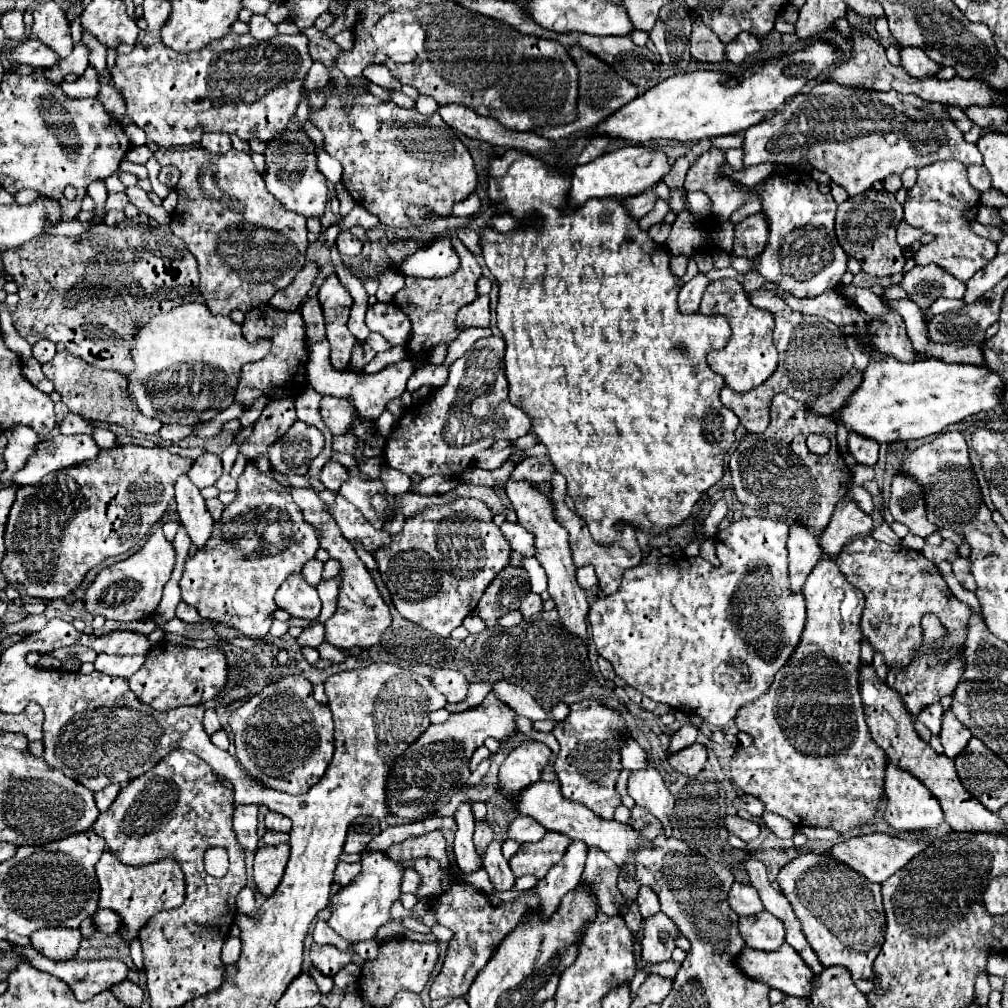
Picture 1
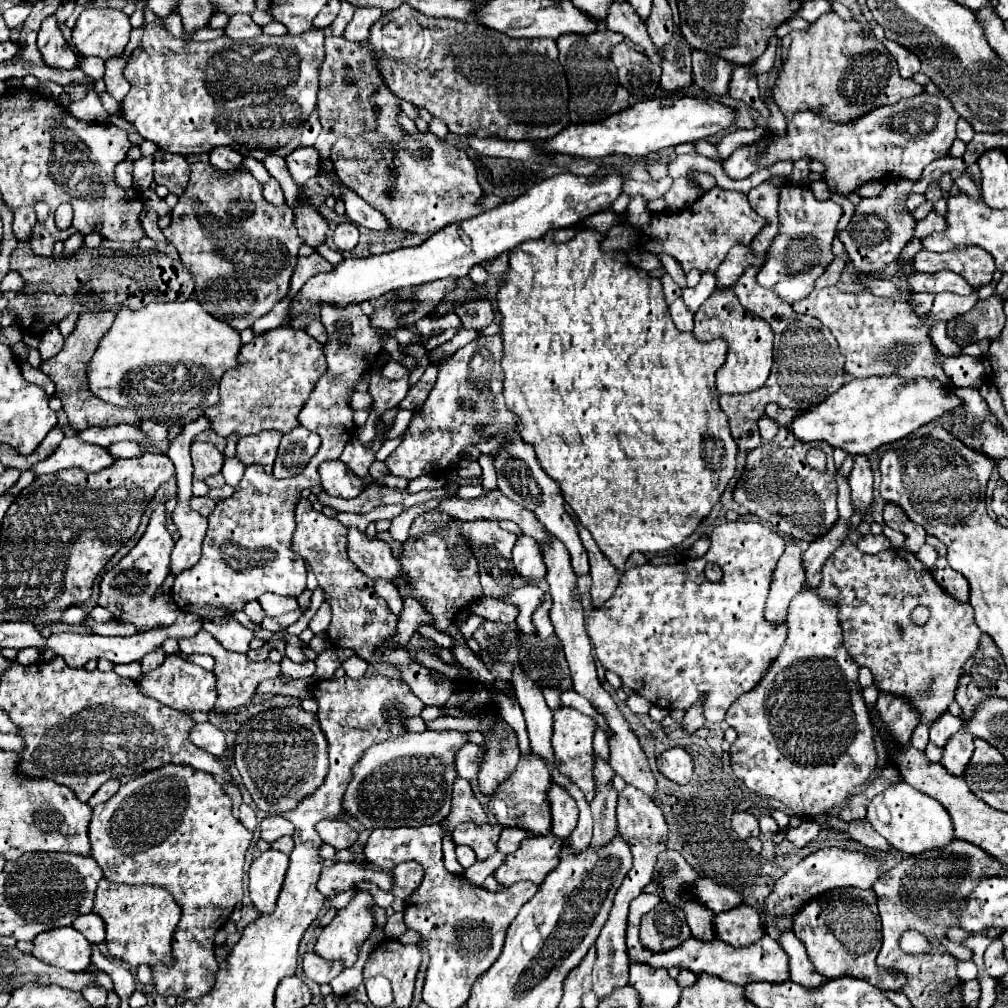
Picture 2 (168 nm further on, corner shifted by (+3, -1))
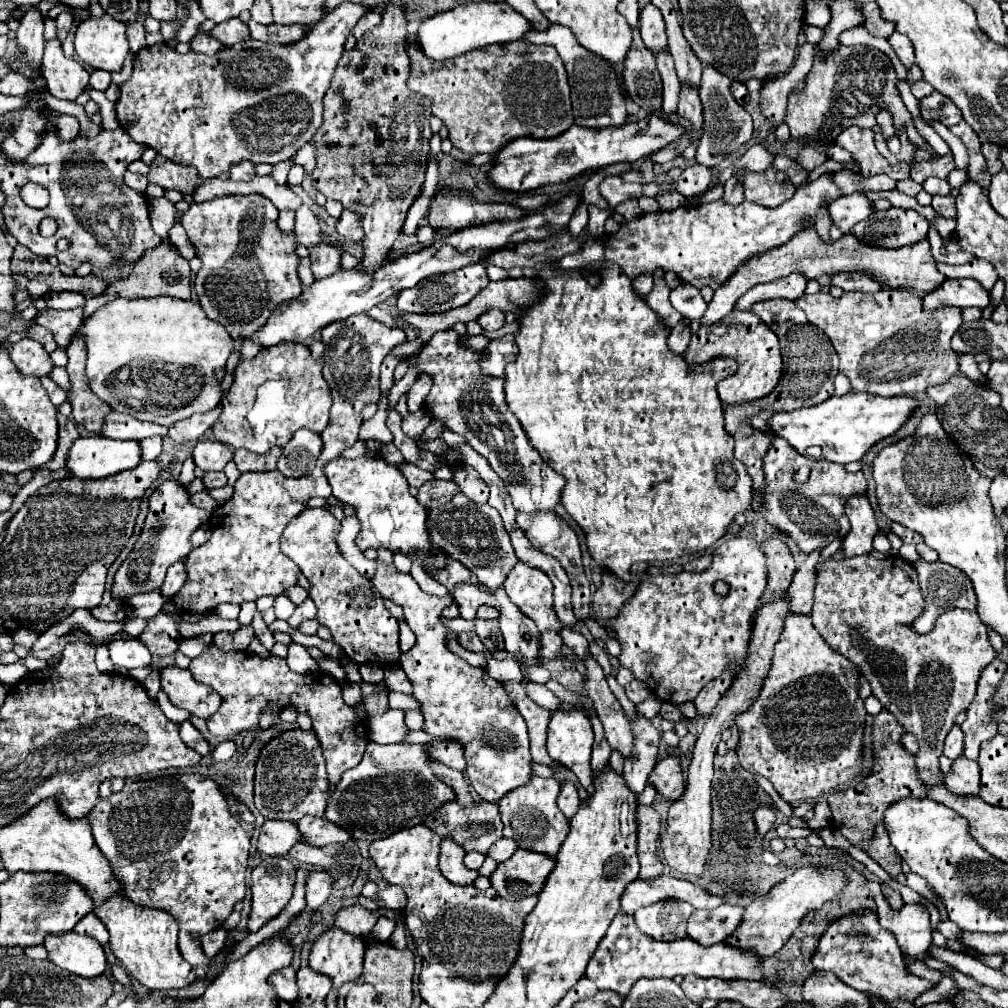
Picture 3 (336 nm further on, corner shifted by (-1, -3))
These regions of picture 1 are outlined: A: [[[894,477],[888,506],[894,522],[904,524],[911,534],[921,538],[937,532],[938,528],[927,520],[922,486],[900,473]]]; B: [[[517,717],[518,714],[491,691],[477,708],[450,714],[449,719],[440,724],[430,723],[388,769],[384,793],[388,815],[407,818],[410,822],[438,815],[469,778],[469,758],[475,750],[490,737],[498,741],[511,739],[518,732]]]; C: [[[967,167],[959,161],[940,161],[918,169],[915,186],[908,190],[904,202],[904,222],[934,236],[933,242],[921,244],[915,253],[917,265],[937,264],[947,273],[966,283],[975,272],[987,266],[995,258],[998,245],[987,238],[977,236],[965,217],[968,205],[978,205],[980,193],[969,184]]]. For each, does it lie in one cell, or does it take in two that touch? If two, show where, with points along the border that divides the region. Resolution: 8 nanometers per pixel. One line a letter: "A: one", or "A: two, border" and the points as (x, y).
A: one
B: one
C: one

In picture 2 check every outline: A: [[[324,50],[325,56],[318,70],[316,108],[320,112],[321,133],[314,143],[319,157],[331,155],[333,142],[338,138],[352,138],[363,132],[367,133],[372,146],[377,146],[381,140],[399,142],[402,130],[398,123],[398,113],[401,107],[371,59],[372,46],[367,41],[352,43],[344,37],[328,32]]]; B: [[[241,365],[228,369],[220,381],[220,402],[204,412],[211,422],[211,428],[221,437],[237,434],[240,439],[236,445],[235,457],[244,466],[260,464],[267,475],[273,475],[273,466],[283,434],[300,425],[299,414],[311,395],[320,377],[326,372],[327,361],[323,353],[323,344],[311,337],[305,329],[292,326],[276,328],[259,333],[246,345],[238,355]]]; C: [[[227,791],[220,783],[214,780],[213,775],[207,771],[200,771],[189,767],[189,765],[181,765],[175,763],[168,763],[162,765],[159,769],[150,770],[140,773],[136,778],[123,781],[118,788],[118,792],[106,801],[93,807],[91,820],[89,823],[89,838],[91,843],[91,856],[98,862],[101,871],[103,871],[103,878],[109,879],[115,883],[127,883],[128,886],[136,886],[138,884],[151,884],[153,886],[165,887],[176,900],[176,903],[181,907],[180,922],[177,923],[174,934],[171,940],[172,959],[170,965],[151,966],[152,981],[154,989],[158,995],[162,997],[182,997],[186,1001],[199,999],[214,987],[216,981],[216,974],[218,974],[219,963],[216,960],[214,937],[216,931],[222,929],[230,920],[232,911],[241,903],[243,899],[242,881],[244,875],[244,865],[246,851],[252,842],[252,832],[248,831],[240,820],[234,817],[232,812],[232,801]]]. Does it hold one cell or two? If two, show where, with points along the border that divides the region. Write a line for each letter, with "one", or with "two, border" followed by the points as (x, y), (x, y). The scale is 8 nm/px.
A: one
B: two, border (282, 434), (277, 430), (264, 429), (258, 433), (246, 434), (240, 438)
C: one

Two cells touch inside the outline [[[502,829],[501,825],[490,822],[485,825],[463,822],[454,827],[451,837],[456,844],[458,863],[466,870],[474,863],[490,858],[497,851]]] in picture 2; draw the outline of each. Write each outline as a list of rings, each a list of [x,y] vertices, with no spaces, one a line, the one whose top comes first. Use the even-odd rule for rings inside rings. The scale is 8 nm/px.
[[[463,822],[454,827],[451,837],[456,845],[470,846],[477,862],[486,861],[495,851],[500,840],[502,826],[499,824],[479,825],[477,822]]]
[[[456,845],[456,857],[458,858],[458,863],[466,868],[477,863],[476,855],[473,853],[473,849],[470,846]]]

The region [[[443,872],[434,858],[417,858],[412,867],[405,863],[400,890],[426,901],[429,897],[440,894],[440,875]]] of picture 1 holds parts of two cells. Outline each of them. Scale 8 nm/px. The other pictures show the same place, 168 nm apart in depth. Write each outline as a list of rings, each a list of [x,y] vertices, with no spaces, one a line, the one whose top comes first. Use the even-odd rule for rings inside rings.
[[[429,857],[417,858],[412,867],[420,877],[419,889],[414,896],[418,897],[419,900],[426,901],[429,897],[440,894],[440,875],[444,871],[439,866],[439,862]]]
[[[404,864],[403,879],[401,880],[401,892],[416,894],[419,889],[420,877],[415,869],[408,864]]]

